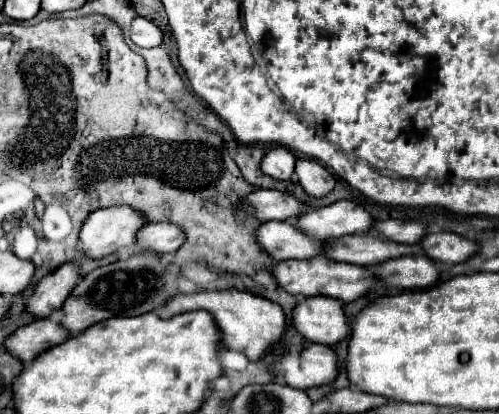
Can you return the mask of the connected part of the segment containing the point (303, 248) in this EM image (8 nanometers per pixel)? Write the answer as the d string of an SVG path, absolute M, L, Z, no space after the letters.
M289 220L283 222L263 222L257 228L257 244L273 258L273 260L289 260L289 258L313 258L323 254L323 242L313 240L299 232Z

